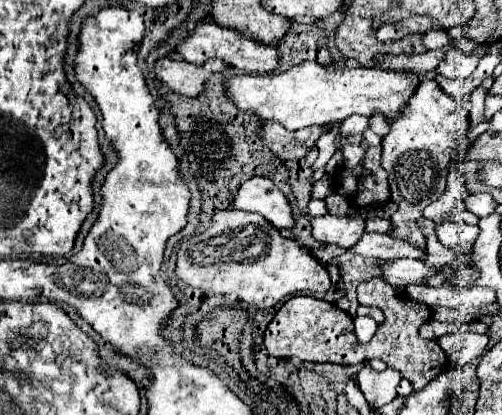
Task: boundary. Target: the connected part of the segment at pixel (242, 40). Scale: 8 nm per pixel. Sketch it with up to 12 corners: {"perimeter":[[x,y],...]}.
{"perimeter":[[198,21],[176,53],[188,63],[218,57],[246,73],[272,73],[280,53]]}

